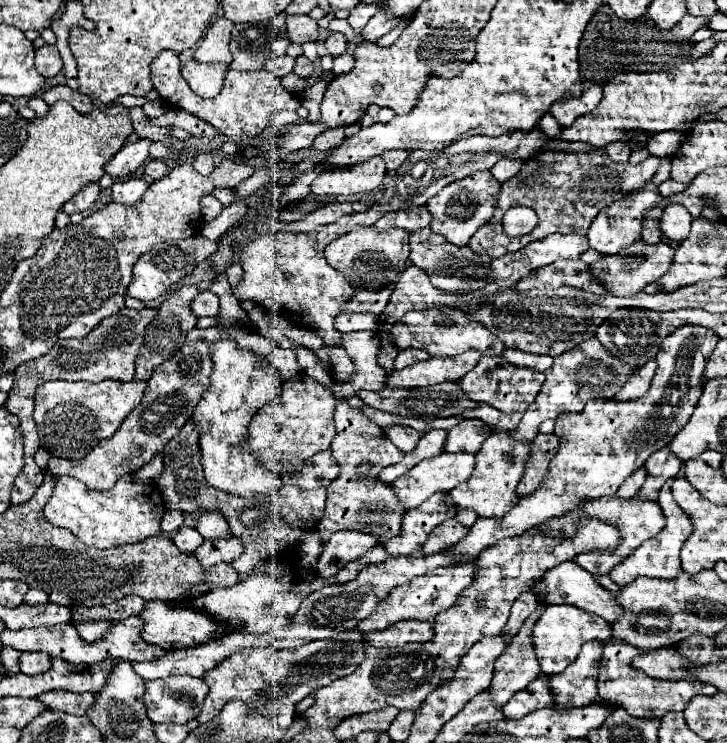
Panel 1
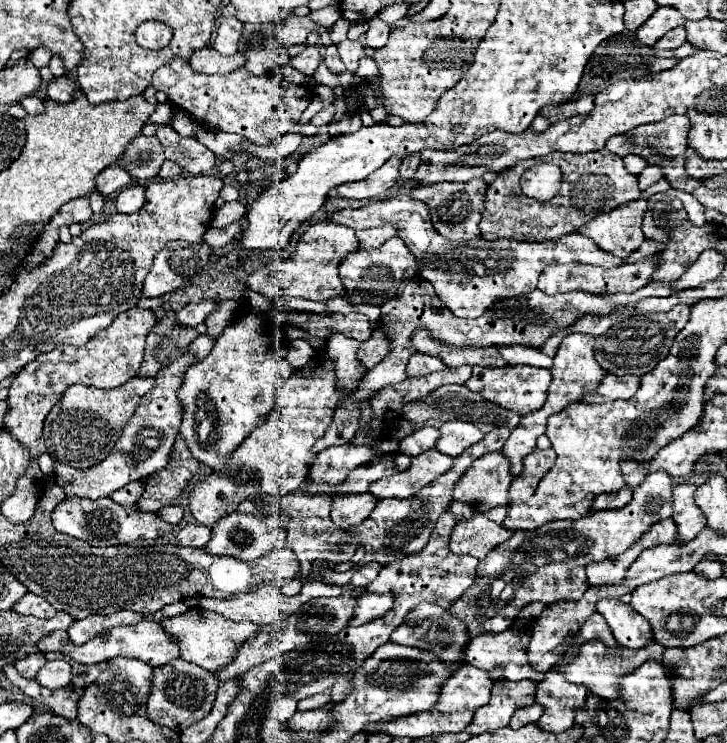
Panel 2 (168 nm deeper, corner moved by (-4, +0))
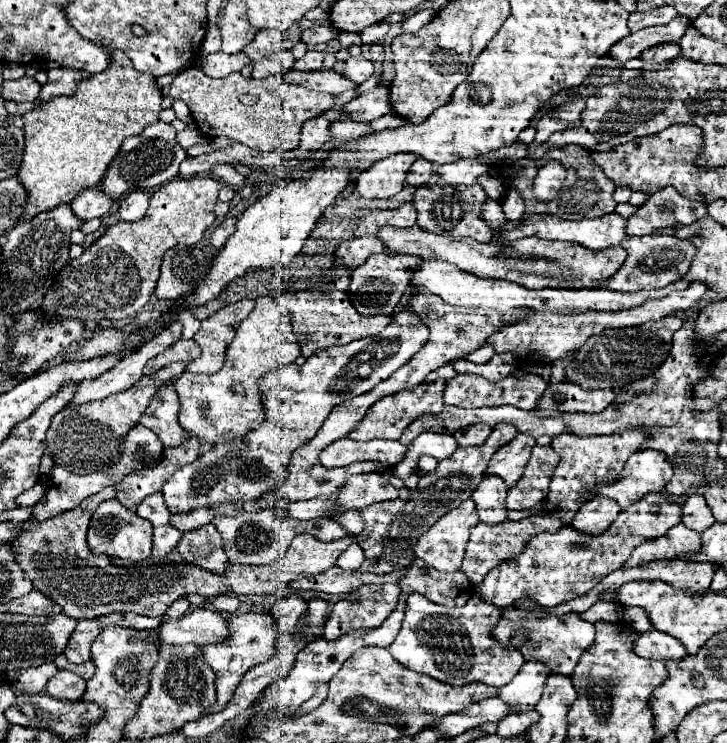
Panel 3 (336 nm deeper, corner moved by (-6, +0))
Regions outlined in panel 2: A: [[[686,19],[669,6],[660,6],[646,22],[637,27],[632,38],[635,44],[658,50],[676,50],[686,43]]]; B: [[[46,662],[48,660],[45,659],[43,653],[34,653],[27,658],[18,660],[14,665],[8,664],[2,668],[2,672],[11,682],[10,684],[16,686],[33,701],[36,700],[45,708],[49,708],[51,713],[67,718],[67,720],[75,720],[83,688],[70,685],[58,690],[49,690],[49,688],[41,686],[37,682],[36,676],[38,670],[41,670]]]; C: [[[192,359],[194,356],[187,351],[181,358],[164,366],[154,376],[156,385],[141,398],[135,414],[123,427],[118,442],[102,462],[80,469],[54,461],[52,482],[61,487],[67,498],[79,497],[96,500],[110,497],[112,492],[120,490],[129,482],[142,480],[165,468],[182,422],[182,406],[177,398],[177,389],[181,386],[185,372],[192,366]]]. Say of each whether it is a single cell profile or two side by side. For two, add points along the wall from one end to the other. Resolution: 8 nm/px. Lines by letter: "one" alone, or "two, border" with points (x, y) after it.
A: two, border (683, 26), (673, 27), (654, 46)
B: two, border (14, 665), (14, 668), (22, 677), (35, 679)
C: one

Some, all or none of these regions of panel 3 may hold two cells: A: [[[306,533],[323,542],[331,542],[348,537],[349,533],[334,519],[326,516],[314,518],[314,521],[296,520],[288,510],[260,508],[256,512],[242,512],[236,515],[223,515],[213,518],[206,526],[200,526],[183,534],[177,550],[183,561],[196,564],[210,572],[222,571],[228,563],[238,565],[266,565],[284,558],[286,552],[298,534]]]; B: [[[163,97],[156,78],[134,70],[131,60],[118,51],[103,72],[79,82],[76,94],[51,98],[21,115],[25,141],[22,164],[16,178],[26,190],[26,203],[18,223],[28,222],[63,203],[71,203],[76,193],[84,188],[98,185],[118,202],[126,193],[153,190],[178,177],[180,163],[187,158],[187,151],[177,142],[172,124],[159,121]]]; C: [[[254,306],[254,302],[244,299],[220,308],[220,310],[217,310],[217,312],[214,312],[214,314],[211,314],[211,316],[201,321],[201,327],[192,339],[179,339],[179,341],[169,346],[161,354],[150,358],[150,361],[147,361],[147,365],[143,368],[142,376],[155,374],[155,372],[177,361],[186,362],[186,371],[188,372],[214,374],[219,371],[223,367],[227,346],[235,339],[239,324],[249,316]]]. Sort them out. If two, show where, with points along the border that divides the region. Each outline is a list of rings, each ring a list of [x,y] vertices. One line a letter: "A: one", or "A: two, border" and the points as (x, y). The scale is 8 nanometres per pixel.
A: two, border (210, 524), (218, 533), (222, 542), (222, 550), (229, 562)
B: two, border (158, 121), (147, 125), (137, 135), (129, 136), (122, 142), (98, 184)
C: two, border (192, 338), (201, 352), (198, 357), (191, 359), (187, 363)

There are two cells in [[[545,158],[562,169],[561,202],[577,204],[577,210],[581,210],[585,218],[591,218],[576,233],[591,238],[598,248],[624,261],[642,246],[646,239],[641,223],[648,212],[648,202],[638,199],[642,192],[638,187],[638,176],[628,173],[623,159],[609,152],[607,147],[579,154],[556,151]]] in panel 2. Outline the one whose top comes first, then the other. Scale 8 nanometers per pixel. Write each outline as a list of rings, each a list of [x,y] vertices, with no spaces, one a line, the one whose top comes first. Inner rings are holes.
[[[606,148],[579,154],[553,152],[545,157],[548,163],[555,163],[562,169],[561,202],[577,204],[577,210],[585,218],[595,218],[599,214],[610,212],[618,206],[640,198],[638,176],[631,175],[625,169],[623,159],[615,156]]]
[[[645,199],[625,203],[595,216],[576,233],[591,238],[598,248],[625,261],[646,240],[641,223],[648,212],[647,203]]]

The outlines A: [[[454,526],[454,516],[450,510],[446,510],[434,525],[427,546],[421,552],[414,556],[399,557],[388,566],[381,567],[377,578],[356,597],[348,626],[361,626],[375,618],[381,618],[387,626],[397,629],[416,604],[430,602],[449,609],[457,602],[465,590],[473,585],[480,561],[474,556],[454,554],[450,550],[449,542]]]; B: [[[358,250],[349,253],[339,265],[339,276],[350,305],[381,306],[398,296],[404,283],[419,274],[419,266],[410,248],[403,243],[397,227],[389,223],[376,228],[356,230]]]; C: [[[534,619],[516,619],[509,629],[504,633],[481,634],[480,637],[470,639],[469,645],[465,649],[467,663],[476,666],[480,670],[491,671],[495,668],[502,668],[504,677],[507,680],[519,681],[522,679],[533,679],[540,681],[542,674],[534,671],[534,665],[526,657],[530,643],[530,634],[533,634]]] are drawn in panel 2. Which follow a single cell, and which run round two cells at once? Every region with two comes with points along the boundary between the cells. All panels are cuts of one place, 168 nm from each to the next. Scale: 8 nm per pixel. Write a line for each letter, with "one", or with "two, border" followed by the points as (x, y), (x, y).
A: two, border (363, 590), (389, 593), (394, 598), (392, 608), (381, 618)
B: two, border (398, 236), (389, 237), (380, 246), (358, 249)
C: one

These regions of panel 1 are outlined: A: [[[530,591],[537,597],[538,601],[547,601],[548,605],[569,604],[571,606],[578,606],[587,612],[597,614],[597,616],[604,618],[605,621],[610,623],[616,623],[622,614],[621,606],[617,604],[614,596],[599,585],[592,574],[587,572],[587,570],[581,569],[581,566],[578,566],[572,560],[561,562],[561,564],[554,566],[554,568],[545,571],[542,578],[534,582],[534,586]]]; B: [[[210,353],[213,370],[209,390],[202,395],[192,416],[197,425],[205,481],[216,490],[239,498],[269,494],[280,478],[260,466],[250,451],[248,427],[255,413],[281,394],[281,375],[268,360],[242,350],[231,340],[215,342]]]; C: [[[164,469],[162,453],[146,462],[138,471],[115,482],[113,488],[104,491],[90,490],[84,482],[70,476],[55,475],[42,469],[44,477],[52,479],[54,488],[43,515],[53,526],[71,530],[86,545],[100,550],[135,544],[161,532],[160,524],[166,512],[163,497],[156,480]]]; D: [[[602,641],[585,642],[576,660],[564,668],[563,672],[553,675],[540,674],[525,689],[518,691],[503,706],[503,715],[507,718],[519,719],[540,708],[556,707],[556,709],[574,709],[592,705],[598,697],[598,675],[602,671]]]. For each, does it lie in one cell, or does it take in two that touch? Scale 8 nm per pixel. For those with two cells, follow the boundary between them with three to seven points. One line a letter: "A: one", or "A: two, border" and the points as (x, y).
A: one
B: one
C: two, border (135, 472), (135, 477), (138, 480), (155, 481)
D: two, border (550, 675), (549, 690), (553, 695), (556, 706)

